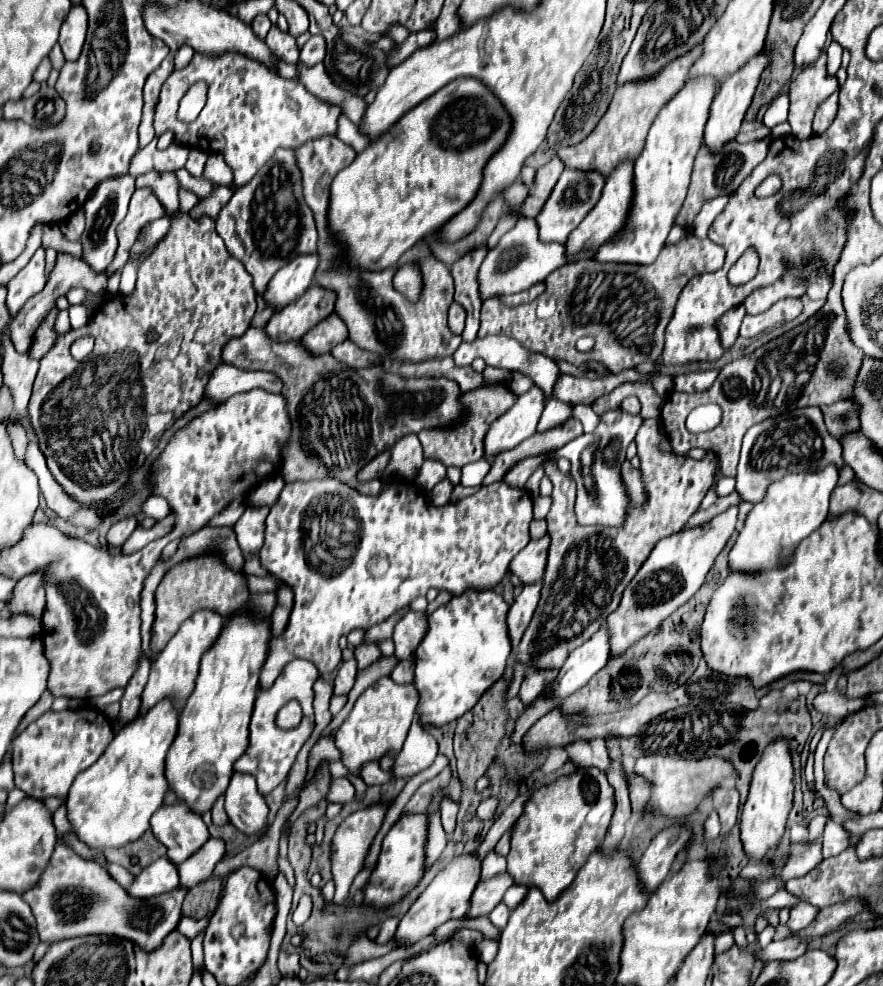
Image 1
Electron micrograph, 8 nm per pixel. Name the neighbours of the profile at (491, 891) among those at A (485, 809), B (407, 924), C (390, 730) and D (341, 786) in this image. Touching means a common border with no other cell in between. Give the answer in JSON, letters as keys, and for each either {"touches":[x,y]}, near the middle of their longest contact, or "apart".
{"A":"apart","B":{"touches":[471,895]},"C":"apart","D":"apart"}

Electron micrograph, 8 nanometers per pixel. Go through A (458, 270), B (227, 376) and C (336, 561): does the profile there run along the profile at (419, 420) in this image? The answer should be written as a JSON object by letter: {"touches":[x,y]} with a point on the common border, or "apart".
{"A":"apart","B":{"touches":[257,369]},"C":{"touches":[321,478]}}

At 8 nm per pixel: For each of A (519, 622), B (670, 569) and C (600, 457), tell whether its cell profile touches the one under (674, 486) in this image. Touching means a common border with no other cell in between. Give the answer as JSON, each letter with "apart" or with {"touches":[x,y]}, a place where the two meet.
{"A":{"touches":[531,618]},"B":{"touches":[636,572]},"C":{"touches":[574,512]}}

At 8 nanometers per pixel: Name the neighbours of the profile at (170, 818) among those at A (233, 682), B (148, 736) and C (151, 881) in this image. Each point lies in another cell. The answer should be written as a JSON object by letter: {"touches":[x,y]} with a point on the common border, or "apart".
{"A":{"touches":[190,808]},"B":{"touches":[151,816]},"C":{"touches":[171,860]}}

